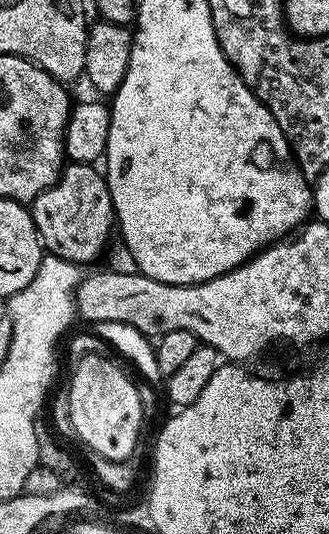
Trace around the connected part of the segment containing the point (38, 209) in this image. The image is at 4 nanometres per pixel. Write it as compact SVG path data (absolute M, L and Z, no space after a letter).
M68 161L56 182L29 203L31 219L37 228L39 241L43 243L46 253L55 254L67 262L84 264L83 262L91 262L94 258L101 257L111 234L113 238L113 231L117 226L113 200L109 196L106 177L100 171L98 174L95 169L96 167L90 162Z

